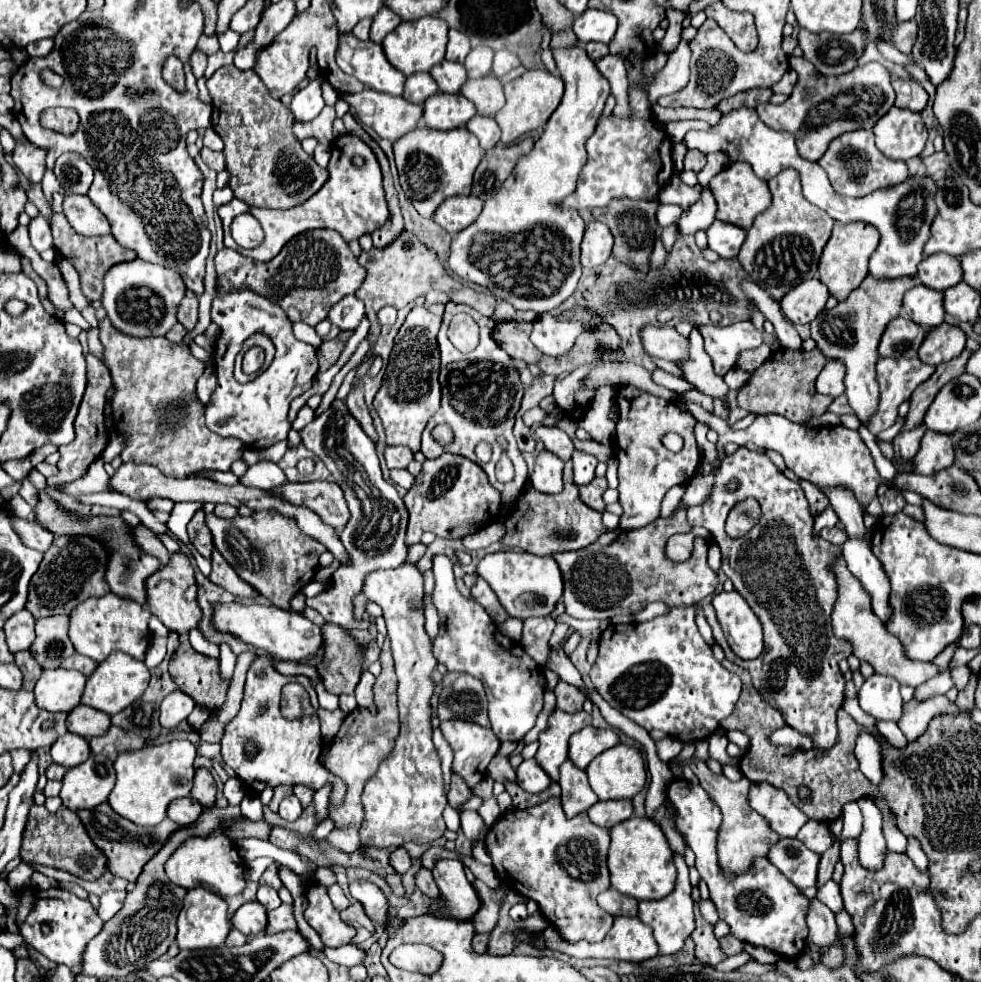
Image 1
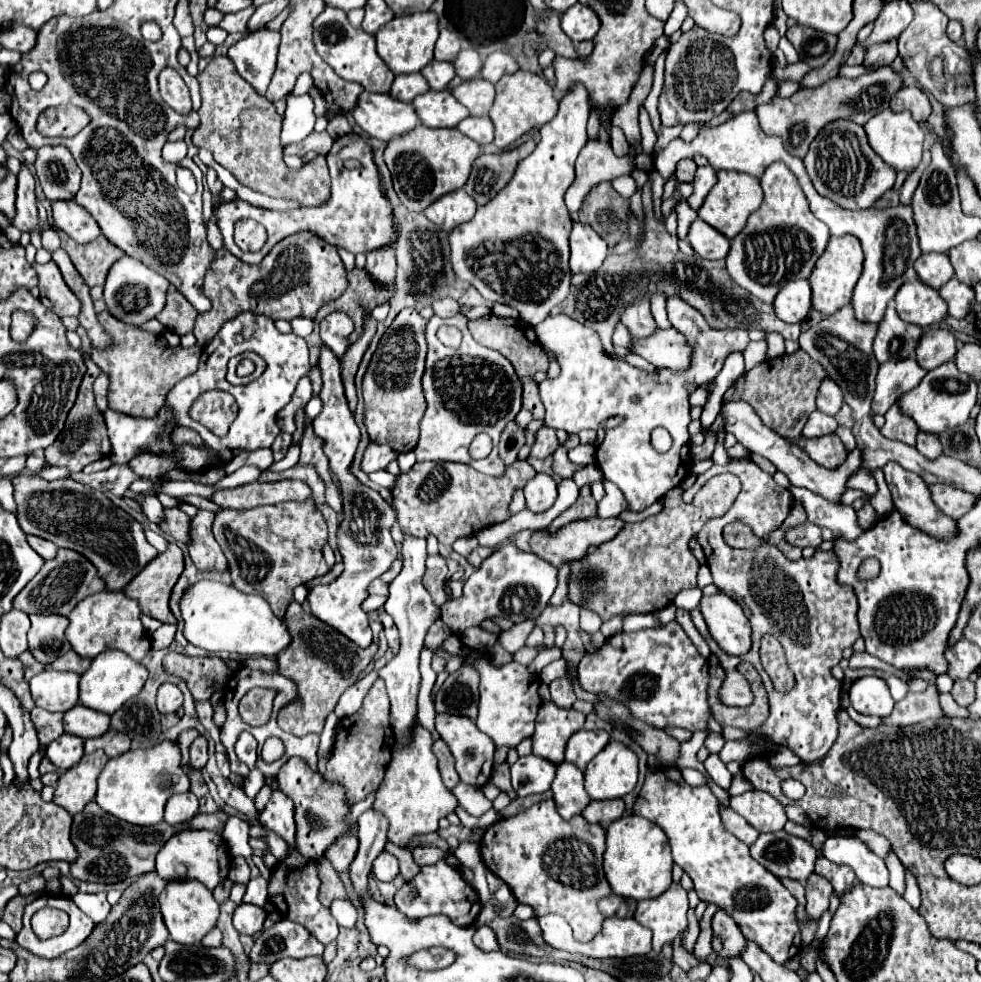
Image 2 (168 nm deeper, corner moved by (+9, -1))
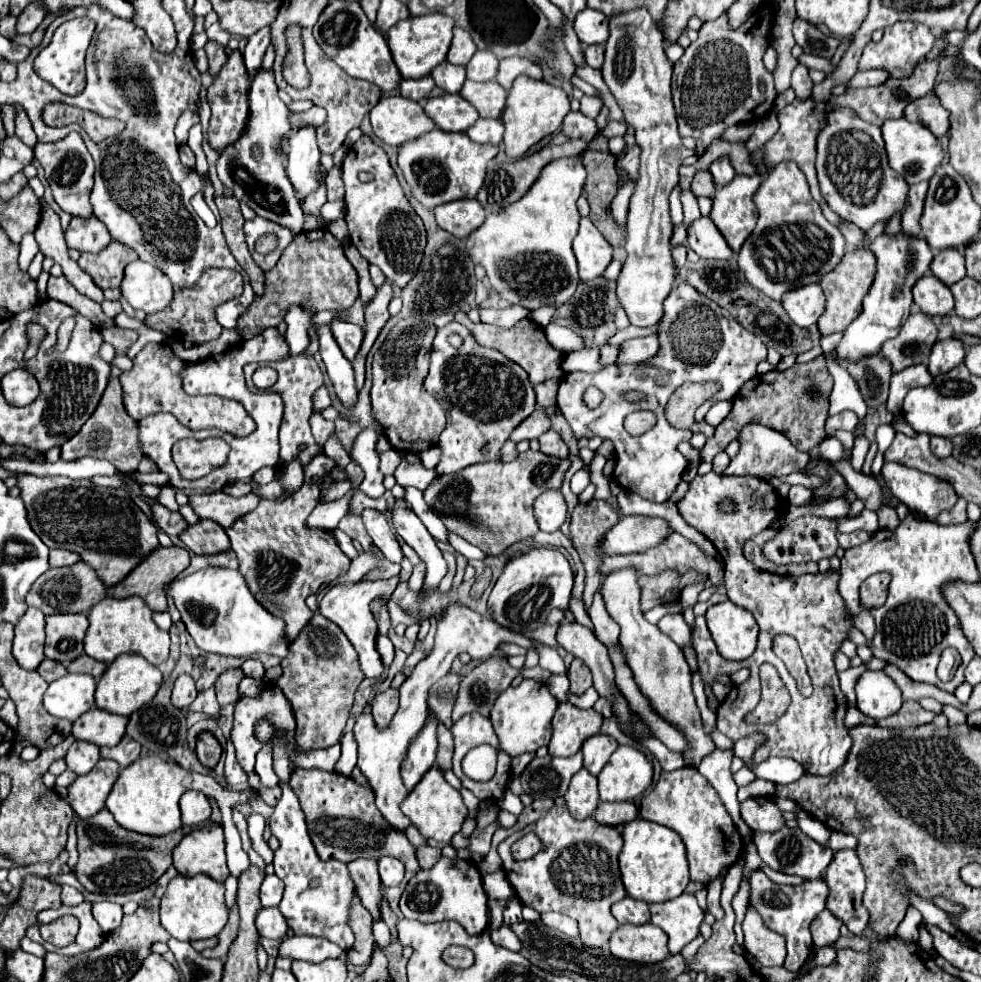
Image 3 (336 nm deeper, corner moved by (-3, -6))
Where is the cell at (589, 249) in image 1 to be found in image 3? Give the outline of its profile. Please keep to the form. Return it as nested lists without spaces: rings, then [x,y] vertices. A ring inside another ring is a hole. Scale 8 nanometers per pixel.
[[[581,218],[579,234],[573,240],[573,252],[579,262],[581,280],[593,280],[601,276],[613,260],[613,246],[607,244],[589,218]]]

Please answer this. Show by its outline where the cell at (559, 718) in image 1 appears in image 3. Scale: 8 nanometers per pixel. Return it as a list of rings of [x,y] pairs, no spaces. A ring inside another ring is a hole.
[[[571,702],[559,704],[553,716],[553,736],[549,742],[549,756],[573,756],[581,744],[599,732],[603,716],[595,710],[581,710]]]

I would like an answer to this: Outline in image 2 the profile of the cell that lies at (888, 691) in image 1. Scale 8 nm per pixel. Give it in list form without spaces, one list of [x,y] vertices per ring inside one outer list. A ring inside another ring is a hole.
[[[861,677],[851,683],[849,699],[855,711],[865,715],[887,717],[893,711],[893,697],[889,687],[879,677]]]

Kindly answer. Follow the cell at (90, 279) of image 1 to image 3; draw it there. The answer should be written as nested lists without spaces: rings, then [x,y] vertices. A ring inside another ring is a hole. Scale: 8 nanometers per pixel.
[[[111,242],[99,254],[83,252],[79,258],[79,266],[93,278],[99,288],[107,290],[119,288],[123,280],[123,270],[133,260],[137,260],[137,254],[129,246],[121,242]]]

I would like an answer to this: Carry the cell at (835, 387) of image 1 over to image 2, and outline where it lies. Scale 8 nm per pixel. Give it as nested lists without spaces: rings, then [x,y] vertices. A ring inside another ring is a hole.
[[[825,379],[819,387],[819,395],[817,395],[817,409],[821,409],[825,415],[835,415],[839,413],[839,409],[843,407],[843,395],[841,395],[841,387],[837,387],[837,383],[833,383],[833,379]]]

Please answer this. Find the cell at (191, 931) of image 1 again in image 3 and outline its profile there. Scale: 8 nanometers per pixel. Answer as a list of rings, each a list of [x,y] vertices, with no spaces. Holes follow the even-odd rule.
[[[197,874],[191,878],[175,876],[169,882],[165,896],[161,898],[161,924],[163,924],[163,928],[173,938],[183,940],[183,942],[193,942],[193,940],[217,936],[229,918],[229,910],[227,910],[223,894],[225,894],[223,884],[217,884],[215,880],[211,880],[205,874]]]

